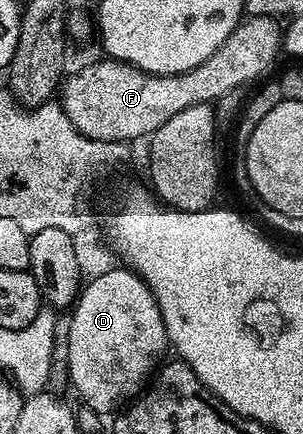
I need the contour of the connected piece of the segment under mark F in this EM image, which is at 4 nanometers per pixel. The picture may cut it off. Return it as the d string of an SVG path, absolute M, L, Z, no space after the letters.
M247 17L239 22L238 27L196 68L192 68L183 74L149 74L140 68L131 66L128 62L115 62L113 60L101 60L78 70L74 75L67 77L60 86L60 105L67 114L71 124L86 138L100 141L122 141L133 143L134 138L149 139L163 124L172 120L176 112L184 112L184 108L192 108L196 104L205 102L213 104L217 102L224 92L245 87L245 82L253 78L261 79L266 69L277 60L282 50L283 27L277 18Z

